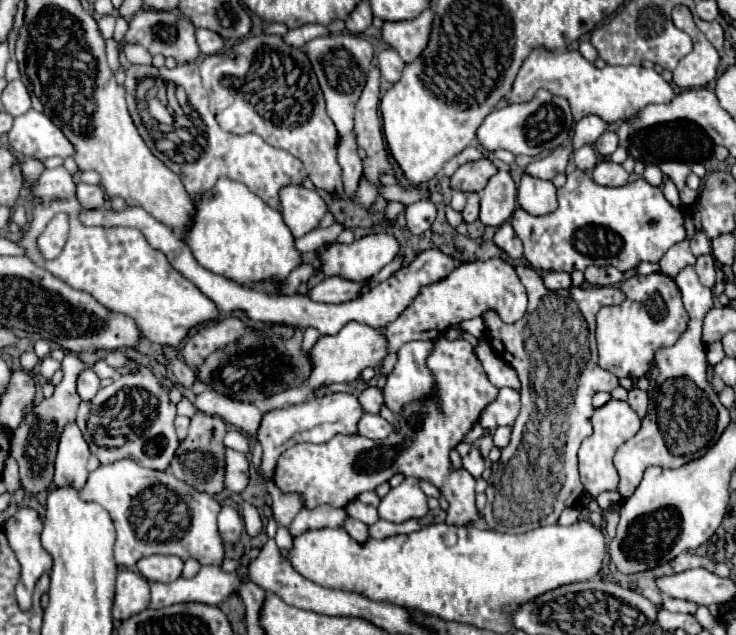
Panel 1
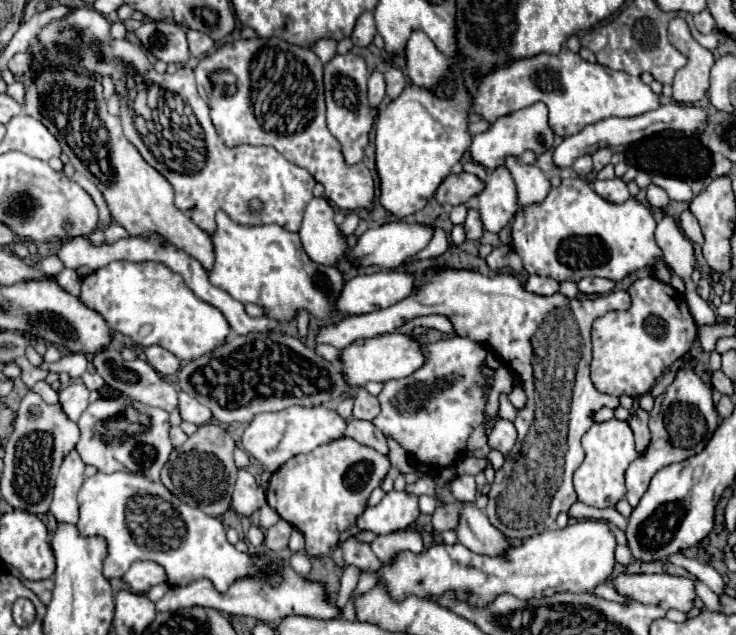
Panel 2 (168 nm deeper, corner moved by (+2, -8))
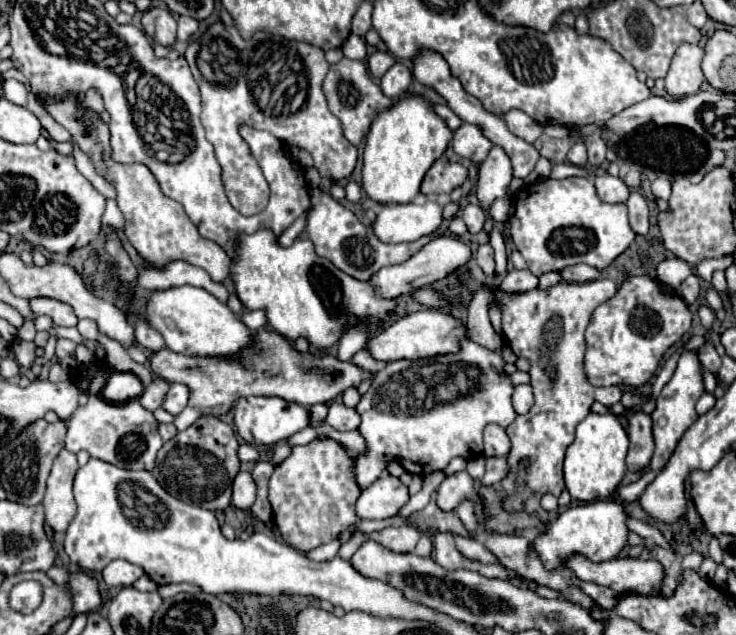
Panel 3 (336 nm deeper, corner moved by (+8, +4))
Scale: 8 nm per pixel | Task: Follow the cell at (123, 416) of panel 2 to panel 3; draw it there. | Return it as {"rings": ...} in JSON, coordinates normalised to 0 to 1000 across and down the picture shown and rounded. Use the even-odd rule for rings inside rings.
{"rings":[[[121,620],[121,633],[96,652],[88,693],[88,706],[102,715],[107,709],[118,709],[124,721],[135,721],[175,740],[208,740],[211,718],[219,702],[221,693],[213,677],[213,661],[200,643],[189,636],[189,627],[154,636],[129,620]]]}

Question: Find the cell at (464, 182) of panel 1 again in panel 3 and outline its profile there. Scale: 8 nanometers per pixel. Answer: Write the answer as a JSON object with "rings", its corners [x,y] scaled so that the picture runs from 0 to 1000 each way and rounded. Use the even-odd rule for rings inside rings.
{"rings":[[[594,252],[575,280],[572,302],[575,306],[610,306],[618,296],[629,293],[635,283],[635,261],[624,255],[599,255]]]}

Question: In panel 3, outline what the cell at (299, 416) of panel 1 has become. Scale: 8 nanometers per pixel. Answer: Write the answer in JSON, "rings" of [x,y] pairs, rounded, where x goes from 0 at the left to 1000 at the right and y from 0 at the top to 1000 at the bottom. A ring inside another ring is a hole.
{"rings":[[[341,624],[341,627],[325,627],[322,639],[317,643],[319,652],[319,674],[325,687],[341,699],[341,702],[371,702],[376,696],[393,693],[401,680],[412,677],[423,665],[423,646],[412,643],[409,636],[395,636],[376,624]]]}

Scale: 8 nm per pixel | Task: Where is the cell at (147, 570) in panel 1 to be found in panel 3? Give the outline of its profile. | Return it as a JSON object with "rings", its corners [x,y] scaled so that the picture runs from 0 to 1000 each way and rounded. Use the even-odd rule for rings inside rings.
{"rings":[[[154,882],[140,898],[140,913],[145,923],[178,923],[186,910],[192,910],[197,901],[186,888],[178,888],[173,882]]]}

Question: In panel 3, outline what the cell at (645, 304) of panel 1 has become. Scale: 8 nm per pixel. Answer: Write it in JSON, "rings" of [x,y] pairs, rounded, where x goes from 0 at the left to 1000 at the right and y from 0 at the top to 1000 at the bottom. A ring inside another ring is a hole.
{"rings":[[[855,435],[838,463],[819,476],[814,485],[808,485],[803,507],[795,520],[798,535],[798,554],[795,554],[795,592],[806,608],[871,608],[876,605],[890,583],[895,580],[895,570],[901,557],[928,532],[939,520],[939,488],[931,479],[931,472],[920,463],[901,460],[895,444],[885,435]]]}

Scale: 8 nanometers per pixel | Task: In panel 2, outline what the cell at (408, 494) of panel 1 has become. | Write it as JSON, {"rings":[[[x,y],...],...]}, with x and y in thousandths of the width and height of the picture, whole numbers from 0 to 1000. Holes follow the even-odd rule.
{"rings":[[[531,772],[512,797],[501,797],[485,819],[490,835],[504,835],[510,841],[529,841],[548,835],[569,816],[567,781],[556,775]]]}

